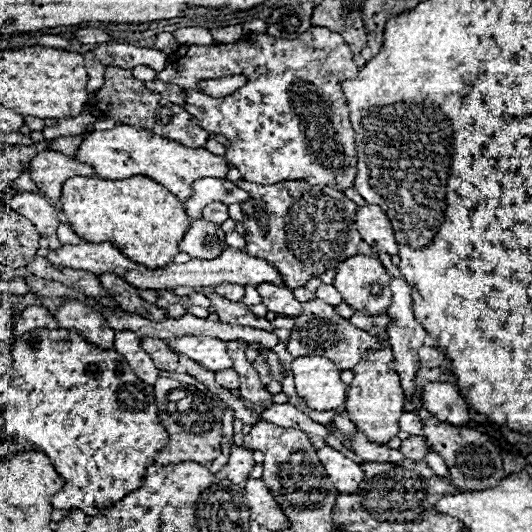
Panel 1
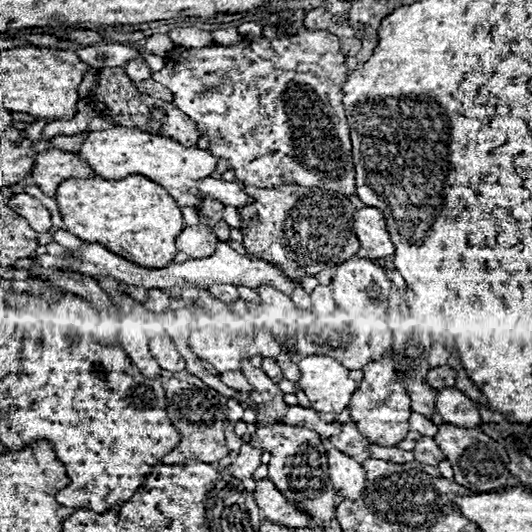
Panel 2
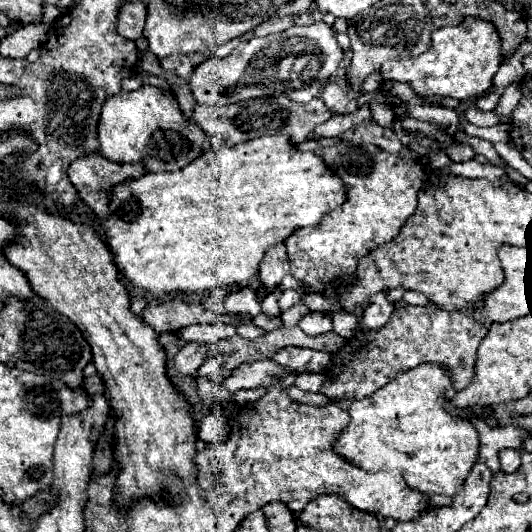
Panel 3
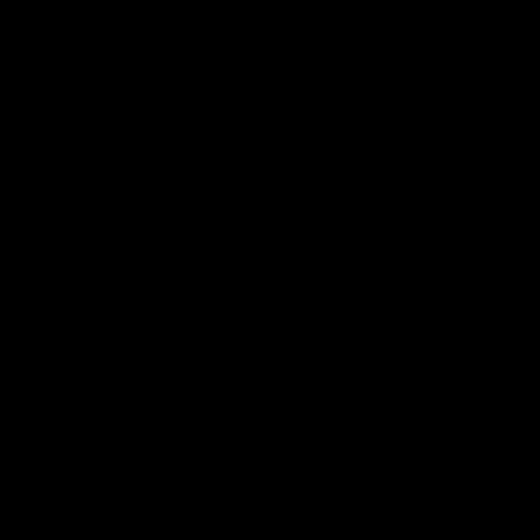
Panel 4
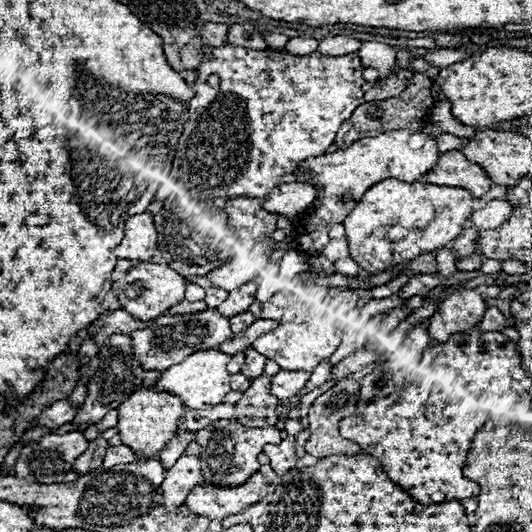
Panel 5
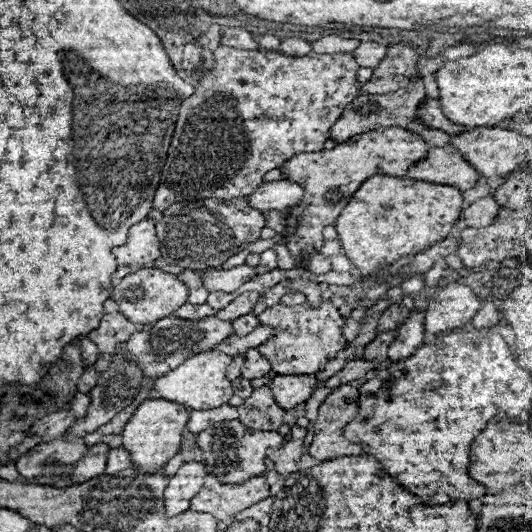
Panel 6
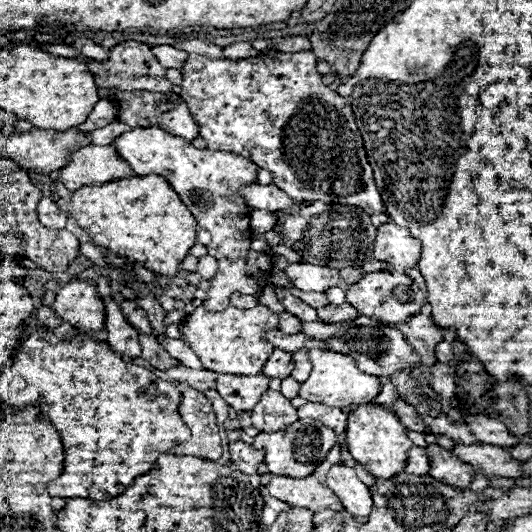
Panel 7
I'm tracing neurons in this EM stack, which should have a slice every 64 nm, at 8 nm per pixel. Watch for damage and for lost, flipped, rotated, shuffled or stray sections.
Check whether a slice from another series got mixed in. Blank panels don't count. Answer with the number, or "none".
3

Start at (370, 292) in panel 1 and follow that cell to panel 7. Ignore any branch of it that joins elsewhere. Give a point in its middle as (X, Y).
(388, 297)

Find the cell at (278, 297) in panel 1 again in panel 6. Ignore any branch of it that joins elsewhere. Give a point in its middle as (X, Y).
(238, 307)

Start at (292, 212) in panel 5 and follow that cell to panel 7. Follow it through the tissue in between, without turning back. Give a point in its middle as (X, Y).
(270, 198)

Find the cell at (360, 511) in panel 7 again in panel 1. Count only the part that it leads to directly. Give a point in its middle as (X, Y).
(346, 475)

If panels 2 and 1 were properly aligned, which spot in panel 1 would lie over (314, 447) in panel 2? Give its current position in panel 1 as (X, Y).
(309, 447)

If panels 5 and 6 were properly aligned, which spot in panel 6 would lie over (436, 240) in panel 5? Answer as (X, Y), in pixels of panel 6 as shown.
(431, 237)

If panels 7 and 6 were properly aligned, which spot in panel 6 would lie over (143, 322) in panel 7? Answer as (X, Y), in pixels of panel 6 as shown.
(388, 322)

